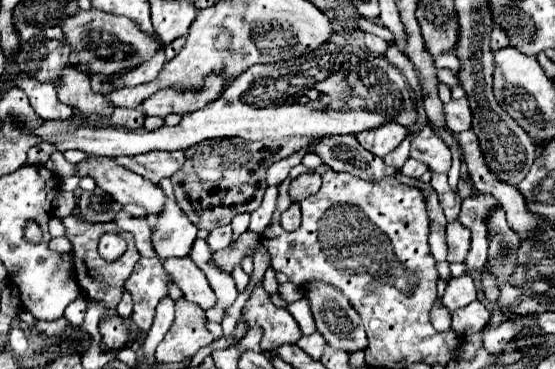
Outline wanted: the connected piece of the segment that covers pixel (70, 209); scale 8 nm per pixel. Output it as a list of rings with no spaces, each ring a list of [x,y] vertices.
[[[60,193],[52,205],[54,205],[54,215],[56,215],[56,217],[62,219],[62,217],[72,215],[72,213],[76,211],[74,193]]]

